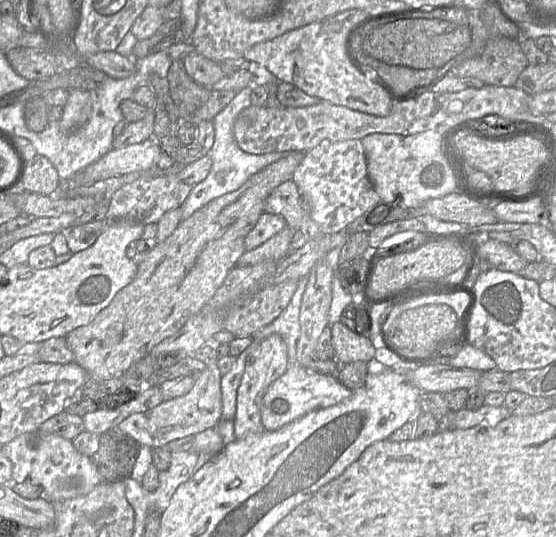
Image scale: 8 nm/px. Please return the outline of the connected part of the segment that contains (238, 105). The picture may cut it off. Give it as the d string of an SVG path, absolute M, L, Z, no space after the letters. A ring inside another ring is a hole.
M249 86L237 92L232 101L214 117L213 123L215 128L215 139L213 147L209 152L212 159L212 166L207 177L203 181L192 186L189 195L179 207L181 210L182 220L189 218L195 211L210 201L237 190L252 175L287 154L286 152L250 154L243 151L238 146L233 133L234 122L237 115L251 105L251 91L252 87Z

